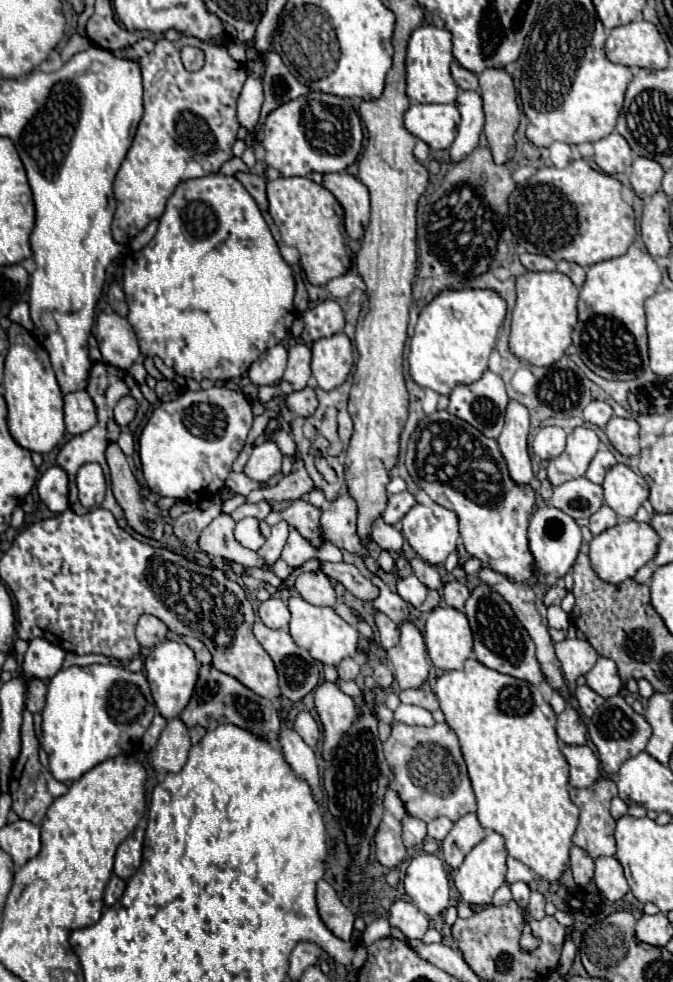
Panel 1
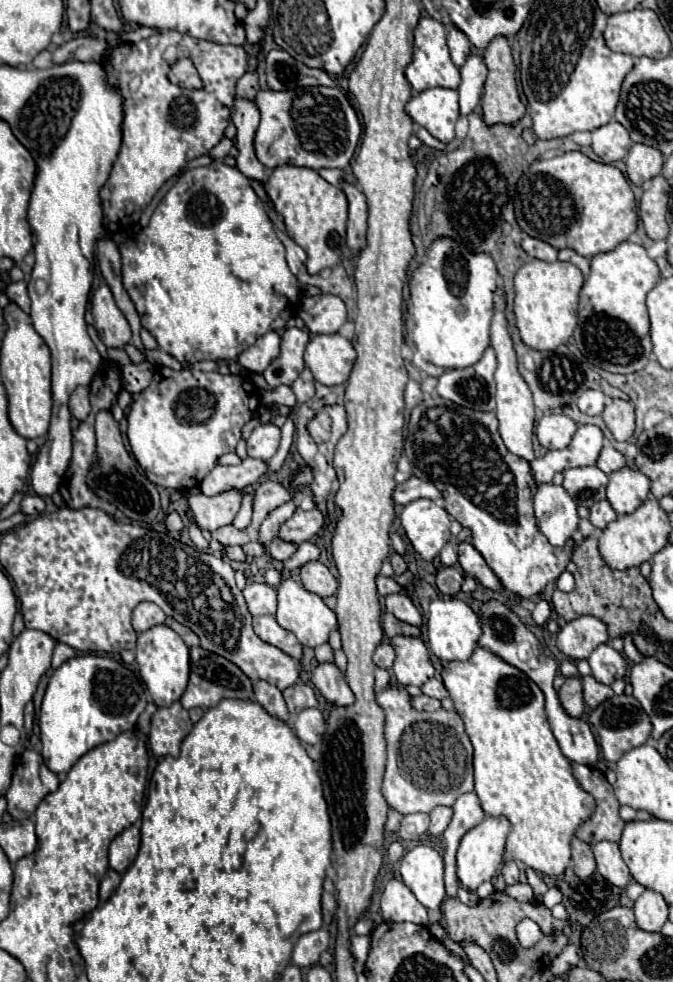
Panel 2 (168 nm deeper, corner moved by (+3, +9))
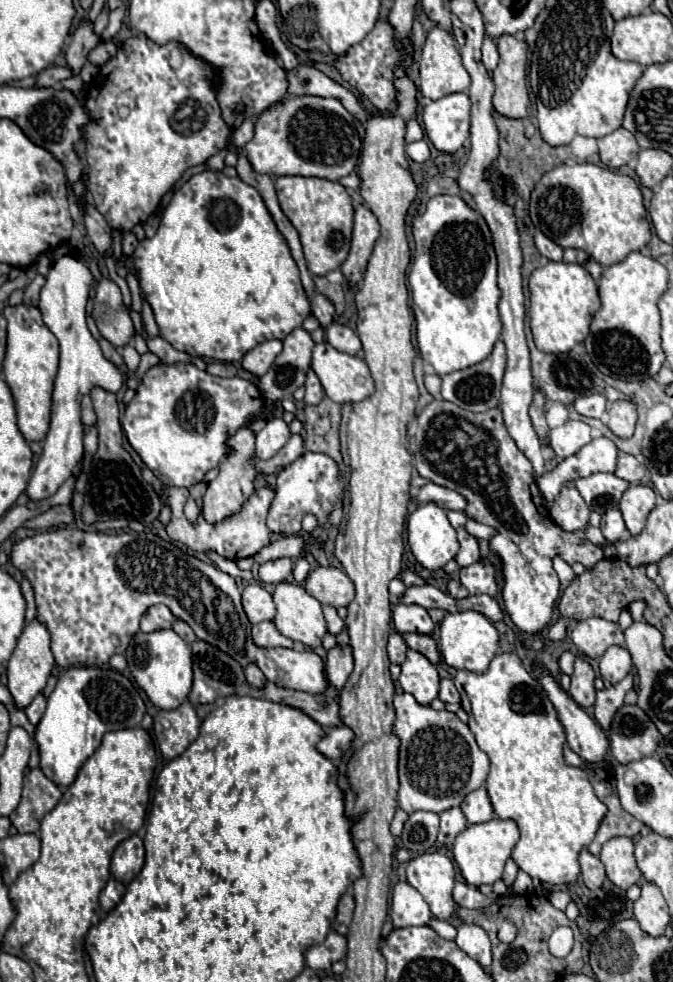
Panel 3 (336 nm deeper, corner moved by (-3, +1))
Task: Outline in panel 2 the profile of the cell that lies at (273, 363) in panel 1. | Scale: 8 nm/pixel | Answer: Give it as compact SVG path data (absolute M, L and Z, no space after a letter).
M267 332L239 356L239 364L255 374L261 374L281 352L281 338L277 332Z

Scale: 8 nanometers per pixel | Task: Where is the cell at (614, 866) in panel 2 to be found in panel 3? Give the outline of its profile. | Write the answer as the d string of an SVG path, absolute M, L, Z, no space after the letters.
M617 836L605 842L601 850L601 862L605 864L607 878L623 890L627 890L629 886L641 880L641 870L637 868L633 848L635 846L631 838Z

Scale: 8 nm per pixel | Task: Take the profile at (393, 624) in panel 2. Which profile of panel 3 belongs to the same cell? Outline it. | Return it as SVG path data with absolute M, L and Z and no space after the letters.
M403 634L403 638L407 640L407 646L409 646L411 650L421 652L421 654L427 656L427 660L433 662L435 666L441 662L439 650L437 650L437 642L435 642L431 636L427 636L427 634Z

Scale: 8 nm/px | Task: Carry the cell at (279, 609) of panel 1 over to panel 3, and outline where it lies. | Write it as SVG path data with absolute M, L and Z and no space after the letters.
M247 584L241 596L243 596L243 610L251 624L273 620L275 604L271 600L271 594L261 584Z

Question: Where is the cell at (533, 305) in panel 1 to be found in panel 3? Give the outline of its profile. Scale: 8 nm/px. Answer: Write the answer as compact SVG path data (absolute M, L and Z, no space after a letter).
M547 262L533 270L529 278L531 290L531 306L529 320L535 344L543 352L569 352L575 344L581 344L591 326L593 314L601 308L601 300L597 294L597 284L591 274L581 264L567 262Z

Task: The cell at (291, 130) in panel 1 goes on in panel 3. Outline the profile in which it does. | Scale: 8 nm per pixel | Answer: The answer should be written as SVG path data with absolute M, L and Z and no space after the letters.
M287 96L281 104L267 108L255 120L255 136L245 144L245 156L259 174L277 176L317 176L339 180L357 166L361 140L353 126L353 116L335 98Z

